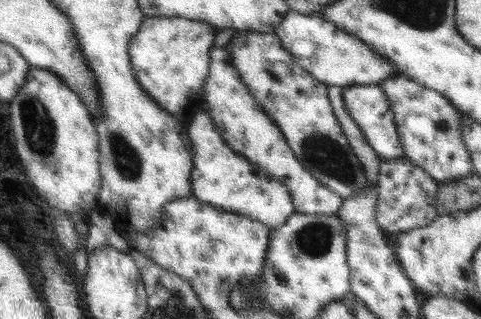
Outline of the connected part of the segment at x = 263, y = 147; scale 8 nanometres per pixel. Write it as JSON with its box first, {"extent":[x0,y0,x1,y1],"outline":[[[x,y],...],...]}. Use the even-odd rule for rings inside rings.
{"extent":[202,44,344,214],"outline":[[[225,44],[211,47],[209,75],[205,77],[205,106],[202,111],[207,110],[221,132],[227,146],[235,152],[243,154],[245,158],[259,168],[265,170],[271,178],[283,182],[291,194],[295,212],[314,214],[335,214],[344,200],[333,193],[328,187],[311,176],[309,170],[297,161],[293,150],[289,148],[281,128],[269,118],[269,114],[257,104],[257,100],[251,96],[247,84],[241,80],[239,70],[234,67],[232,53]]]}

